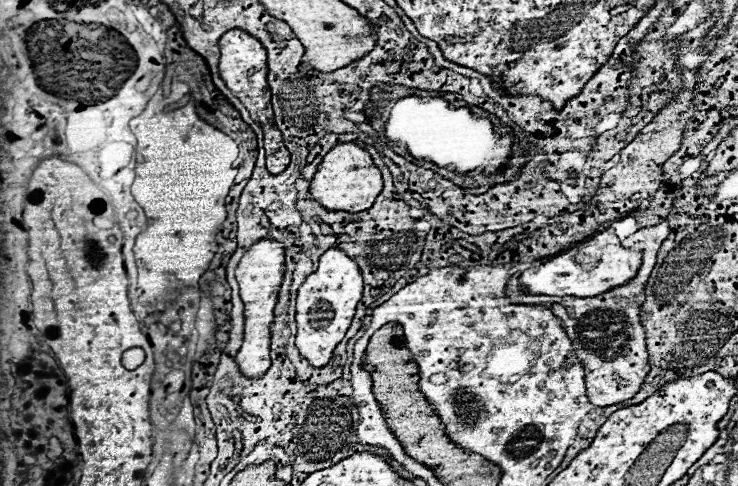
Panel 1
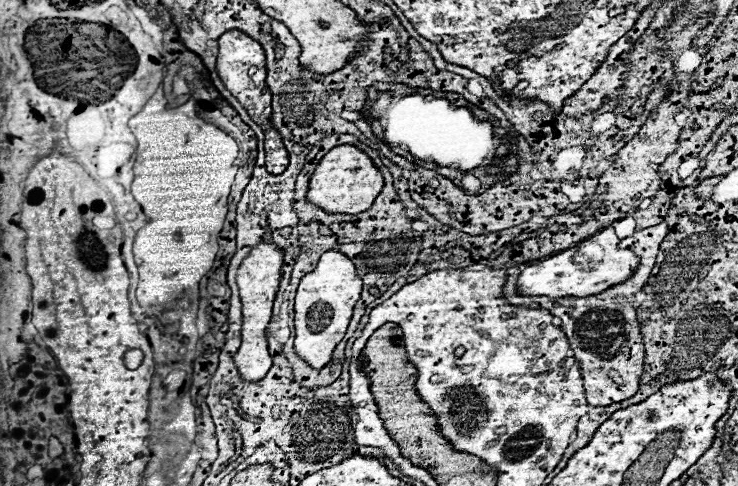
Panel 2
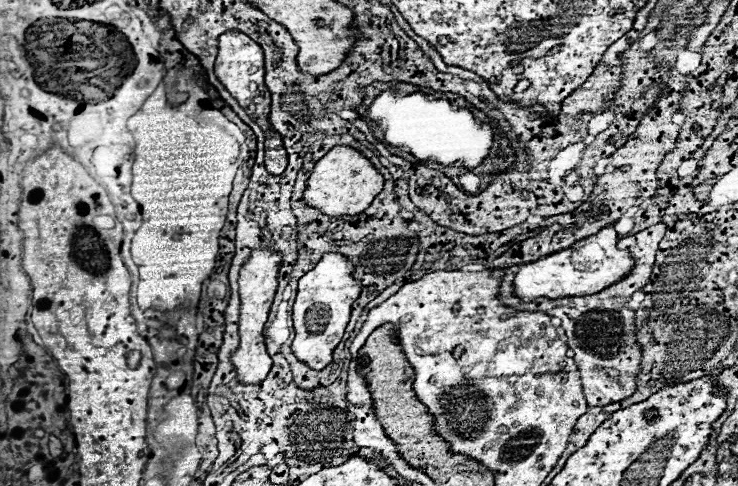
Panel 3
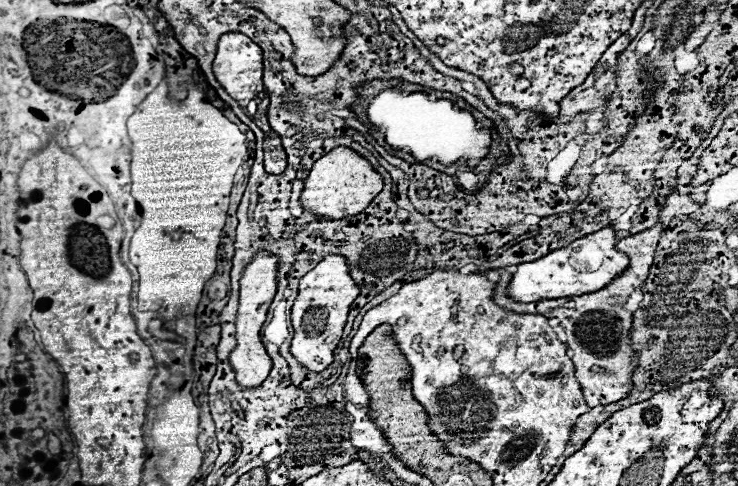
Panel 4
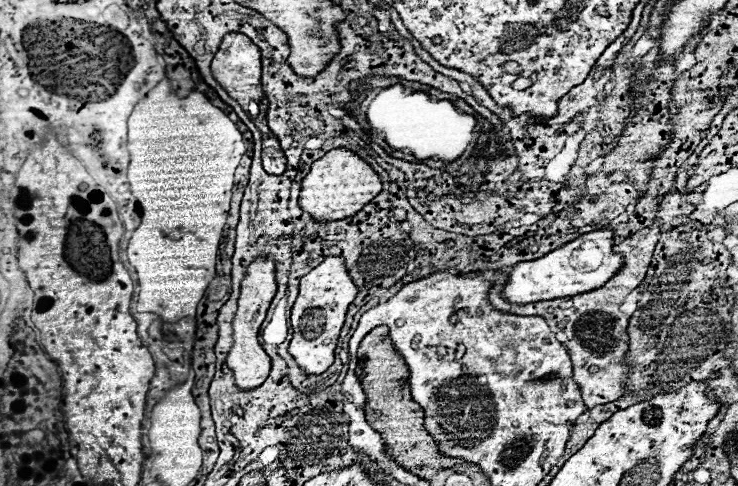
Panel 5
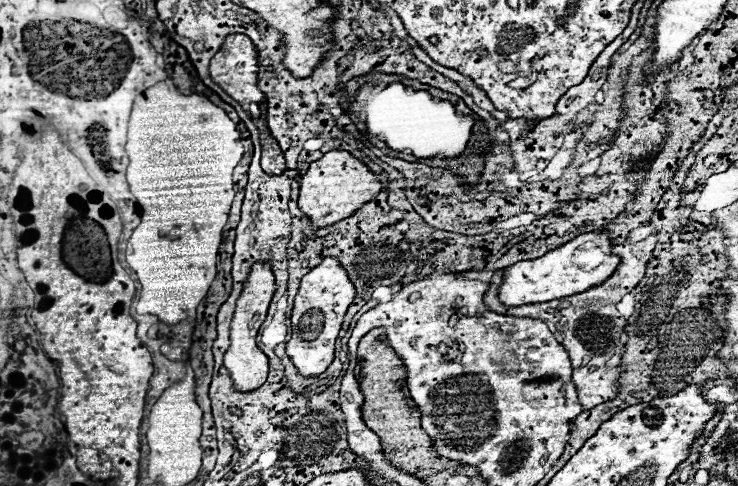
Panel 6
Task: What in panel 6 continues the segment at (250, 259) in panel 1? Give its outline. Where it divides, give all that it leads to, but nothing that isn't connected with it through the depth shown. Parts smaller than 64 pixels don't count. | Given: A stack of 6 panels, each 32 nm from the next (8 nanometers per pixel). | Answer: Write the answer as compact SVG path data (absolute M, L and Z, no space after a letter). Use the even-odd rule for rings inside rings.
M254 264L248 280L244 282L242 296L238 298L236 314L234 314L232 324L230 324L230 348L224 354L224 368L230 372L234 388L238 392L256 390L266 382L268 358L256 346L256 334L258 334L258 328L262 326L262 322L266 318L268 304L272 300L274 290L276 290L276 284L274 284L274 274L270 270L270 264Z

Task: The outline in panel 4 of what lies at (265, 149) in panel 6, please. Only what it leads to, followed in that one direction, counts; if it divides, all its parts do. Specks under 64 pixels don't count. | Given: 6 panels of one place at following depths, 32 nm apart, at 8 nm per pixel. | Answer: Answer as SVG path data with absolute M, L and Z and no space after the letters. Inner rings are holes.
M266 132L264 138L264 168L268 174L282 174L286 170L286 152L274 132Z

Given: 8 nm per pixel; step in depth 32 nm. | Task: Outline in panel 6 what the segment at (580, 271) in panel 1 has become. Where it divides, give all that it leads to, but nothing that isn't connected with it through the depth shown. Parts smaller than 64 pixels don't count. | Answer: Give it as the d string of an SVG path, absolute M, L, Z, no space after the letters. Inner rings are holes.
M588 232L572 238L564 246L556 250L548 250L548 254L536 260L522 260L512 264L504 270L502 284L498 288L498 298L504 306L524 306L524 304L538 304L564 298L568 294L584 292L592 286L604 282L616 268L620 258L612 256L612 244L608 232Z

